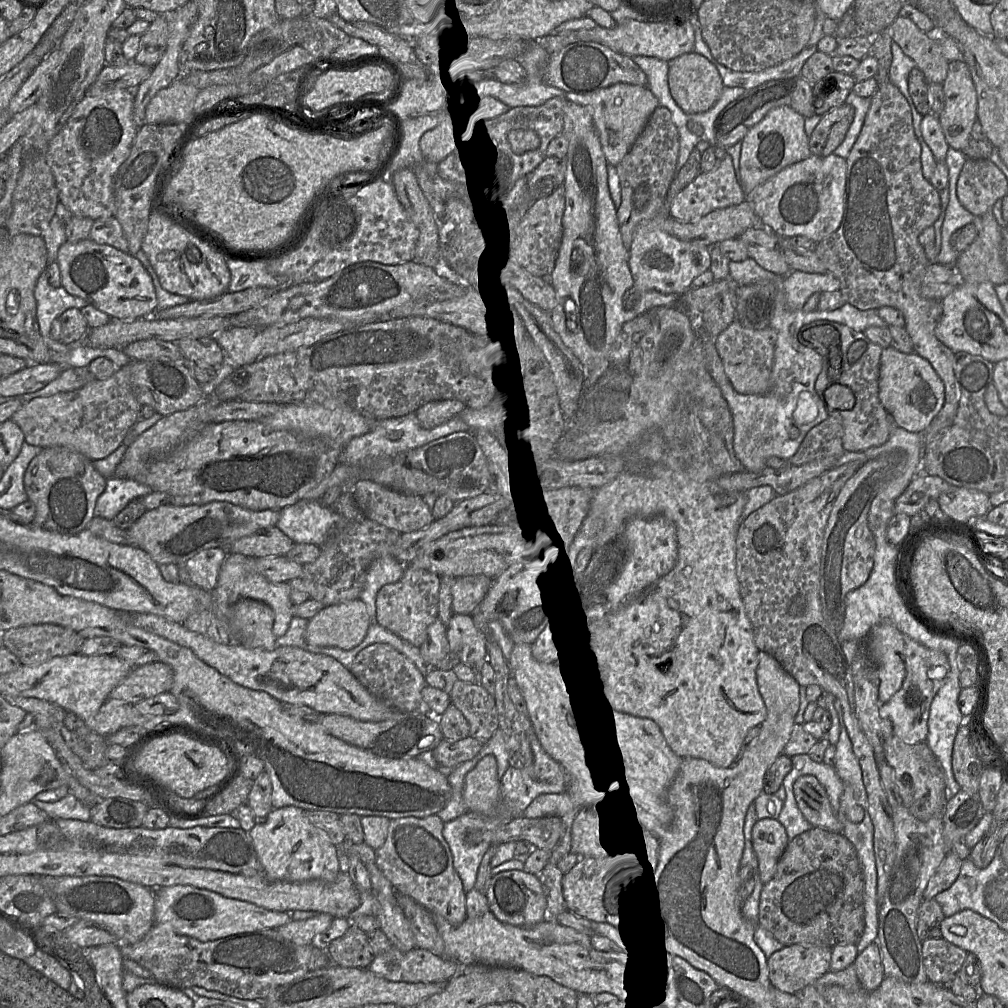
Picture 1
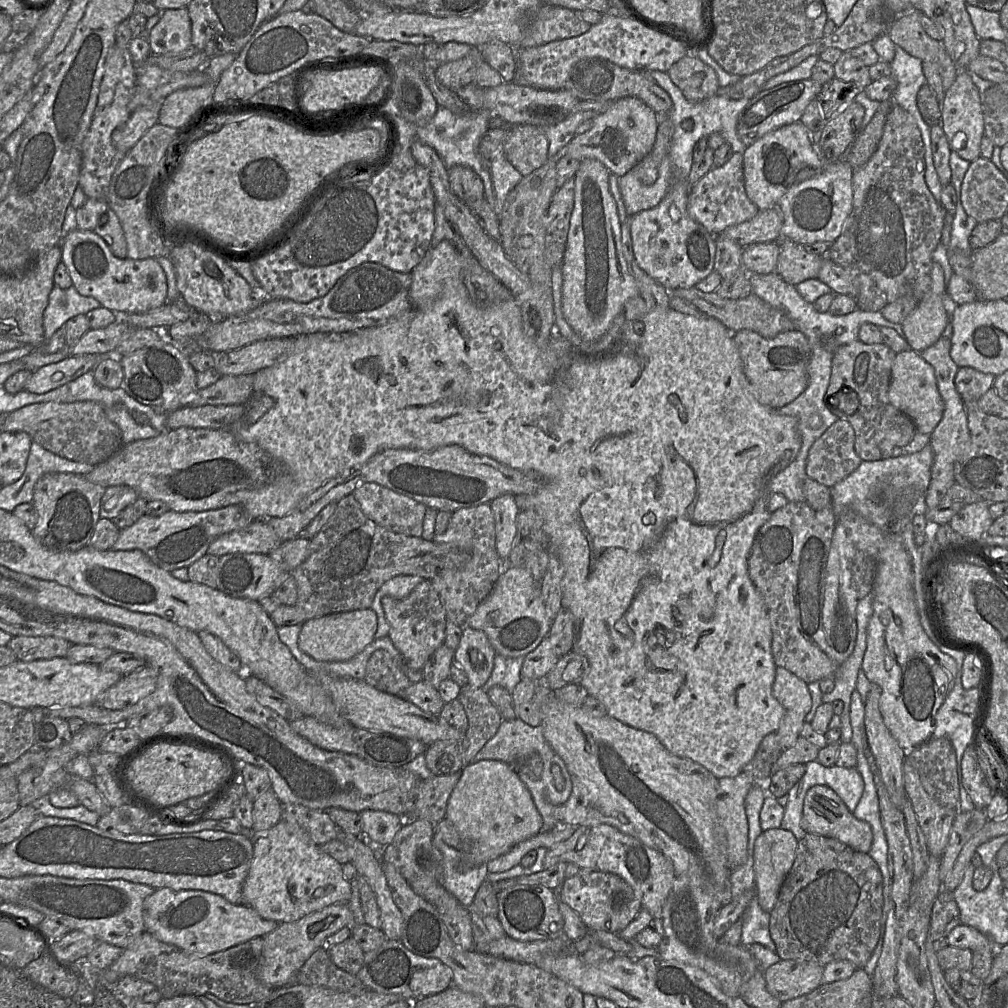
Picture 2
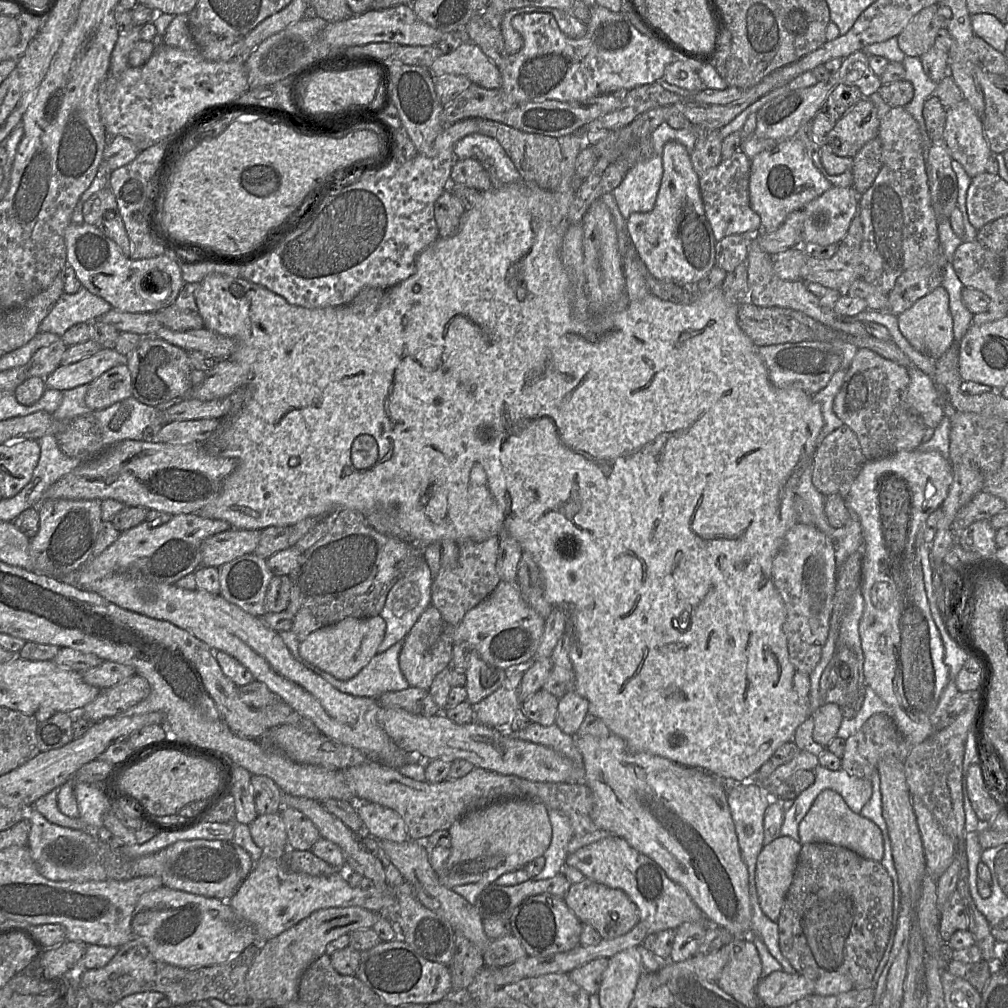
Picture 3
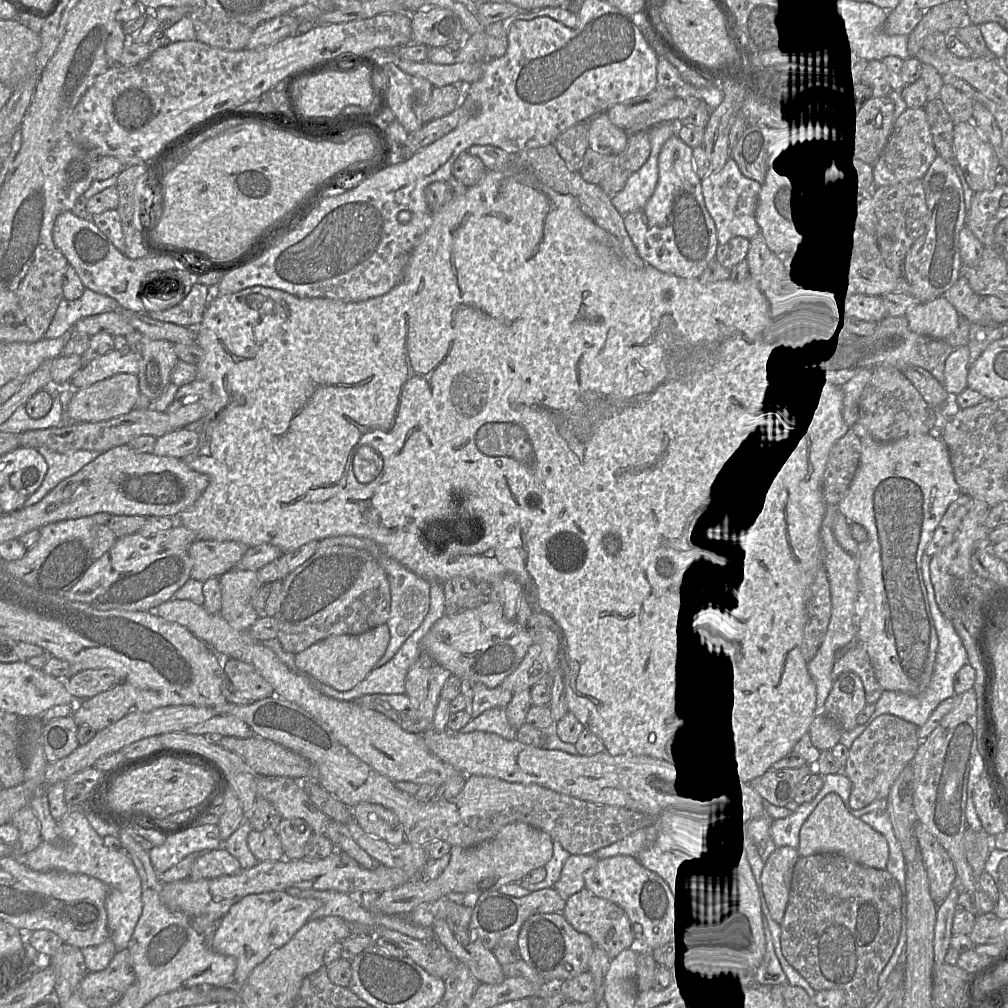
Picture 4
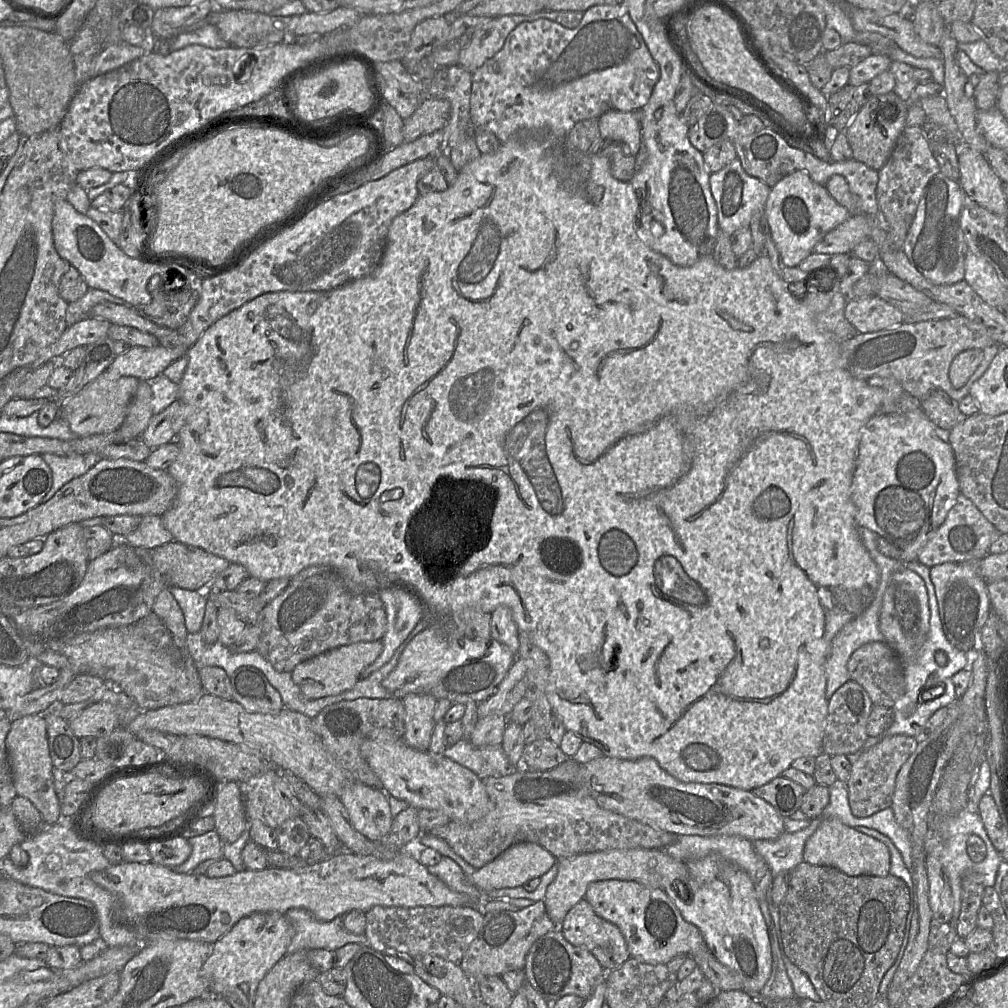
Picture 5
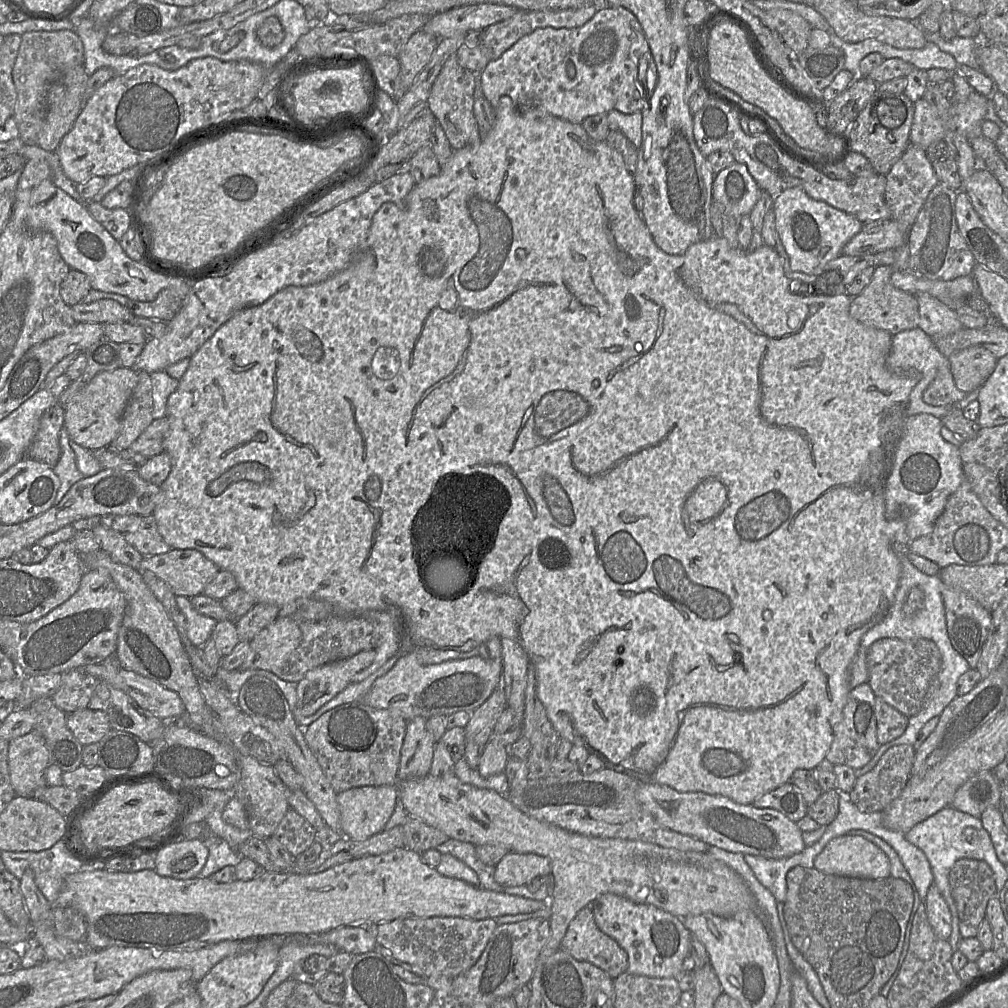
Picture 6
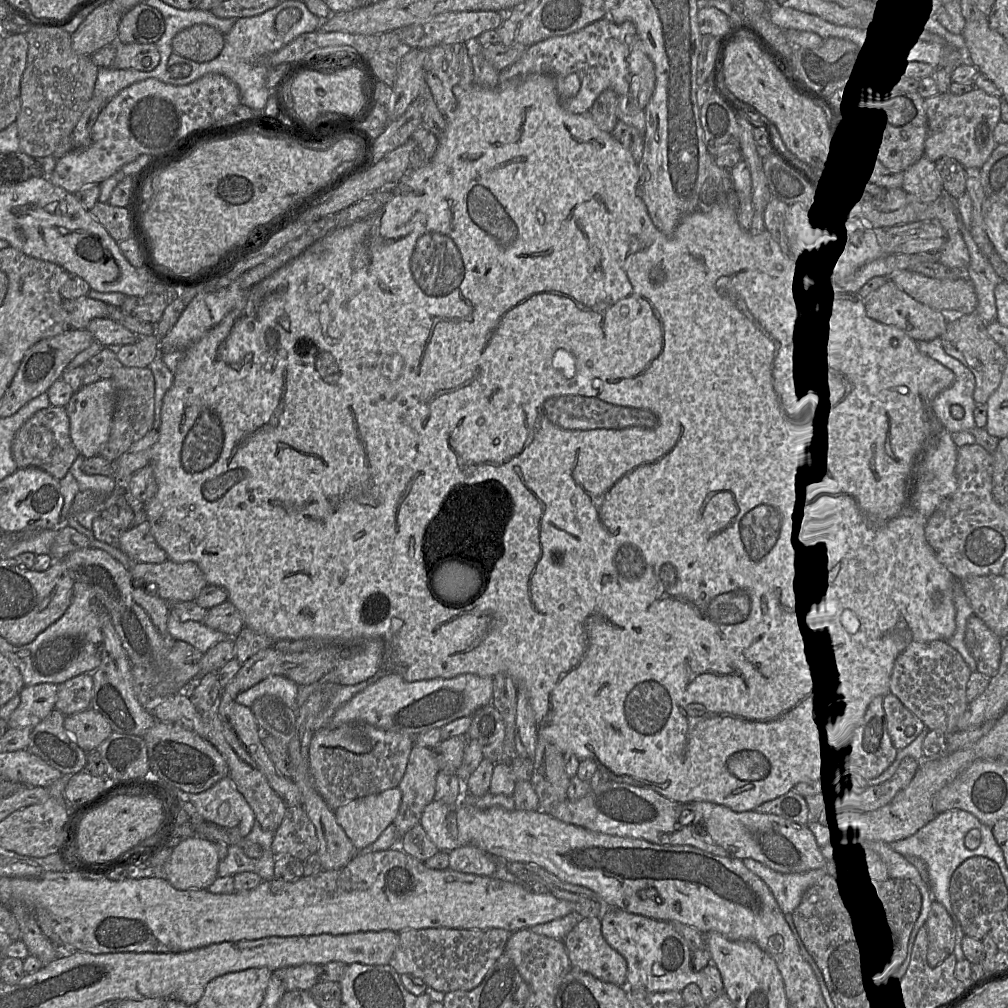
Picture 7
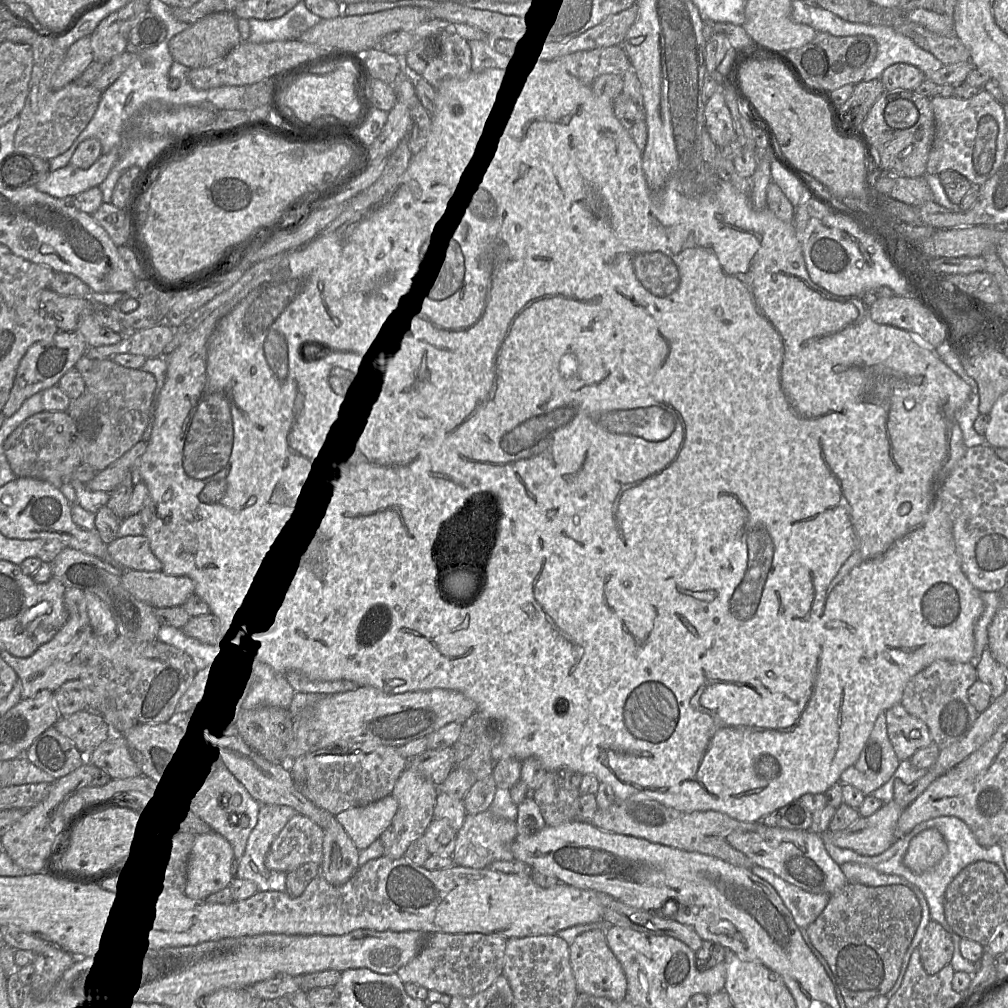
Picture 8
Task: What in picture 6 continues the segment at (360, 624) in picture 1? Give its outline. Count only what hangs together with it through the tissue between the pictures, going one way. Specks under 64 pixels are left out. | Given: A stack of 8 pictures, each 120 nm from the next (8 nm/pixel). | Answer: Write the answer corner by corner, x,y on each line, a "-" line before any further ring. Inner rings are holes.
375,650
362,651
350,658
325,664
308,671
297,683
297,708
300,717
313,715
343,691
355,674
369,667

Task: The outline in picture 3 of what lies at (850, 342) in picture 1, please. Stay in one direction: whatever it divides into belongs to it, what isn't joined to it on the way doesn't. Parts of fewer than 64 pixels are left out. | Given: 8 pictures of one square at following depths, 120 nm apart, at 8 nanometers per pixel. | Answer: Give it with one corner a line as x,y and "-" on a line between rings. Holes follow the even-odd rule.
866,348
857,350
846,369
844,382
833,401
833,412
856,434
867,461
915,450
922,443
927,427
919,413
902,400
909,381
906,368

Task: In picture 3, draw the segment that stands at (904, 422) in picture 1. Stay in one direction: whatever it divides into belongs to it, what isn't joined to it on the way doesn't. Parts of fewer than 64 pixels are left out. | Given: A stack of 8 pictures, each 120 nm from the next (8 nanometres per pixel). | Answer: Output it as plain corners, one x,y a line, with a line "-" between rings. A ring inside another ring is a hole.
915,366
907,371
910,381
902,393
902,400
919,413
927,428
936,429
944,413
935,384
930,376

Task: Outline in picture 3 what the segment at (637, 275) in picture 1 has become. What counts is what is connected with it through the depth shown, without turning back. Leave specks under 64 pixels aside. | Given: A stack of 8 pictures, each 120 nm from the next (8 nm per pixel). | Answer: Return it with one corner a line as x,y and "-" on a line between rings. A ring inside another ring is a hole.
669,141
663,150
663,176
654,208
650,212
634,212
626,219
626,228
632,245
647,270
655,278
679,285
695,285
716,264
716,239
706,217
700,192
700,176
695,172
684,145

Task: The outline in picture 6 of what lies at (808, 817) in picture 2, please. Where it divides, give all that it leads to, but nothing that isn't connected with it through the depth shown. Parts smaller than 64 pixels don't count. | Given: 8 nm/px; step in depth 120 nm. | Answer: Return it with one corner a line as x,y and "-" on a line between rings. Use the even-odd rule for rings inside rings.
849,833
831,839
814,860
814,867
825,874
885,879
890,876
890,861
874,843

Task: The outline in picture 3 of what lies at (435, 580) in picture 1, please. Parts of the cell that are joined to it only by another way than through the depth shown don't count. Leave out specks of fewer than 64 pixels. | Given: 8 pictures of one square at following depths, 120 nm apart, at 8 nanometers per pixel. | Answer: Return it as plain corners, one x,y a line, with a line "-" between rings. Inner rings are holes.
430,605
404,638
399,654
399,667
409,686
429,691
436,675
451,667
452,647
451,627
444,622
440,611

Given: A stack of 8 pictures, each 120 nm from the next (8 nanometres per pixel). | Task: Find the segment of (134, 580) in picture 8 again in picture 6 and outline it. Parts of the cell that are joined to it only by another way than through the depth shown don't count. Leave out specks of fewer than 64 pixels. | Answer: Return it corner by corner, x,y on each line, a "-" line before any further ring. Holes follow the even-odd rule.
171,549
164,554
144,557
141,569
153,572
166,582
175,596
187,598
200,595
220,570
215,563
195,549

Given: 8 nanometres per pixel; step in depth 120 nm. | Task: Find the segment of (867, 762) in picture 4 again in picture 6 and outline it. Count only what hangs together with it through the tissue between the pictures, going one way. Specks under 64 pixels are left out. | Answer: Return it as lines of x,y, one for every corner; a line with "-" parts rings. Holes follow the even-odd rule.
900,744
887,749
873,769
856,778
852,791
848,793
851,802
860,812
883,811
906,786
911,776
914,757
914,745

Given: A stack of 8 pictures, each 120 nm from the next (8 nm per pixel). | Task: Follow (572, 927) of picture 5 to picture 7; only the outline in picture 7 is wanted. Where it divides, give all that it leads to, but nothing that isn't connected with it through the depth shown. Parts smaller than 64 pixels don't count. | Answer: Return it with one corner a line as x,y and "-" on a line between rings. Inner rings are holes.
597,917
582,918
564,939
572,968
588,973
598,980
623,987
627,981
627,962
611,948
602,936
601,922

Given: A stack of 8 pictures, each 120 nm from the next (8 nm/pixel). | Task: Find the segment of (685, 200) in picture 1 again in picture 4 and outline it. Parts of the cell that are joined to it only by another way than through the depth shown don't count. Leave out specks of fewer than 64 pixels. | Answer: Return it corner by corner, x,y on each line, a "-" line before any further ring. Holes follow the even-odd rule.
733,157
727,160
722,169
702,178
705,204
715,222
719,244
724,244
735,236
744,236
751,240
760,231
756,221
760,189
761,183
744,175

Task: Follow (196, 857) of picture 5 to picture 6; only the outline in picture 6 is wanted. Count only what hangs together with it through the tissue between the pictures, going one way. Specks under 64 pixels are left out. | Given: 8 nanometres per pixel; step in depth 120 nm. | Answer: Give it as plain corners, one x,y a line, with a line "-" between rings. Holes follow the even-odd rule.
217,835
211,836
204,841
208,848
208,858
201,870
200,877
210,877
225,866
236,867
244,856
230,848
228,843

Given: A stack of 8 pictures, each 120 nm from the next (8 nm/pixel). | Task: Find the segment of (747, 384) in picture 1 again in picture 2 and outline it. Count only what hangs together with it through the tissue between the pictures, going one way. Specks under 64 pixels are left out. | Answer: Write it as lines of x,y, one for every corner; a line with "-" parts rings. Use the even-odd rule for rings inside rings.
743,329
732,333
732,336
744,373
759,403
778,409
792,402
806,389
810,345
803,333
792,330
779,333
773,338
764,338
756,332

